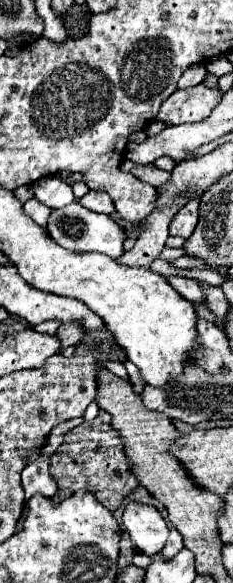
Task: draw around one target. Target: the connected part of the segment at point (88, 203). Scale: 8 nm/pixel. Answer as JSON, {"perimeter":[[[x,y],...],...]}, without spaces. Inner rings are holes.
{"perimeter":[[[87,193],[83,199],[79,199],[79,203],[83,203],[83,207],[95,211],[95,213],[103,213],[103,215],[113,215],[115,207],[111,205],[111,199],[107,199],[107,193]]]}

